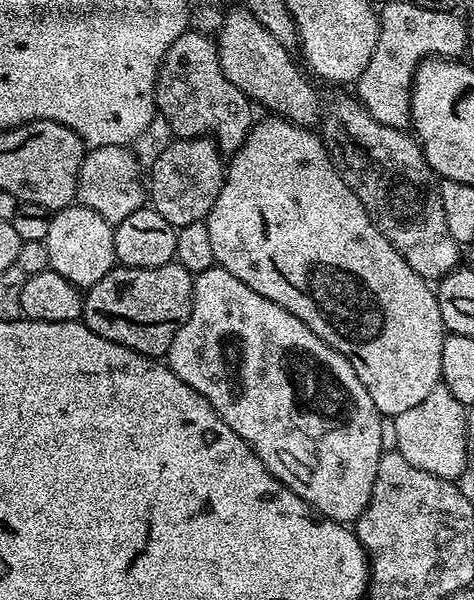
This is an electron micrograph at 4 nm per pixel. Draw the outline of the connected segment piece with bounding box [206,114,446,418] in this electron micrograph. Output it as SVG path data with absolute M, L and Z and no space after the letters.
M272 114L267 118L269 120L257 119L244 143L235 149L236 157L227 165L224 185L208 215L206 223L210 230L210 246L214 249L216 264L234 274L238 282L246 282L246 286L250 286L254 294L262 294L262 298L270 298L270 302L282 306L282 310L290 310L290 314L310 326L310 330L314 330L314 334L318 334L322 342L341 352L350 362L350 366L354 366L354 374L358 374L362 386L366 386L381 417L395 418L398 414L406 414L406 410L418 406L418 402L423 402L426 394L430 394L430 390L434 390L441 383L442 346L446 329L433 285L423 280L412 269L410 262L406 262L406 258L402 258L395 246L380 233L354 190L350 190L348 183L340 177L323 139L313 129L299 128L289 120L281 120L279 115Z

